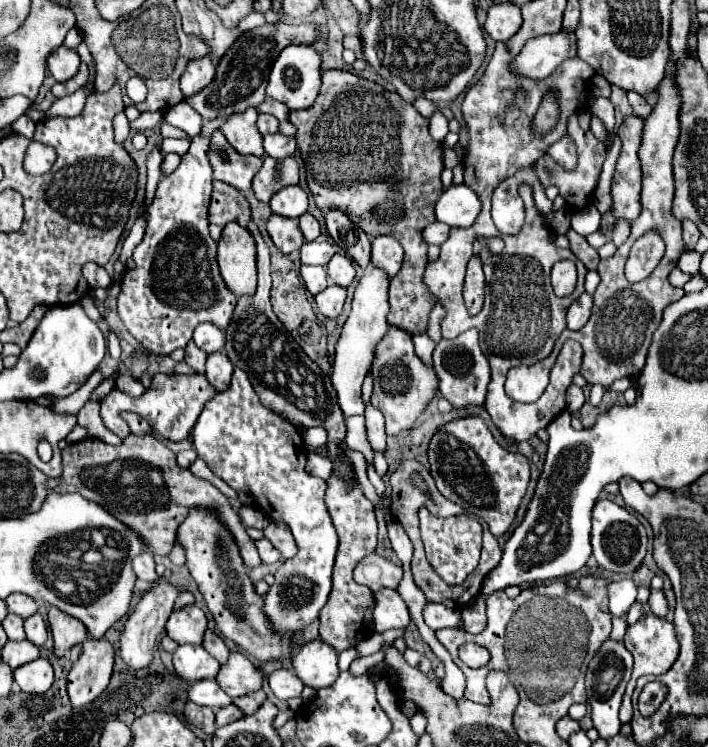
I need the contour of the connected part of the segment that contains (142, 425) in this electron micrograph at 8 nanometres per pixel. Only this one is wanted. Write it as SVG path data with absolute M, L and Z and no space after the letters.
M124 412L122 416L124 416L124 420L128 422L128 426L130 426L130 432L132 432L132 434L148 434L148 432L152 432L150 424L148 424L140 414Z

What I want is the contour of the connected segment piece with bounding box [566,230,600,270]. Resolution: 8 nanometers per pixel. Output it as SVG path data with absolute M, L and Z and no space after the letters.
M568 230L566 236L568 236L568 240L570 240L570 250L572 250L572 254L574 254L578 260L582 260L588 270L596 270L600 258L598 258L598 252L586 242L586 238L582 238L582 236L576 234L574 230Z

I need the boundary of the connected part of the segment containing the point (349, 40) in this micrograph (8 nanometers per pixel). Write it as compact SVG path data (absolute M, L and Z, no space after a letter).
M345 36L343 39L343 46L344 48L348 48L354 51L357 59L365 59L364 53L362 52L362 45L358 37Z

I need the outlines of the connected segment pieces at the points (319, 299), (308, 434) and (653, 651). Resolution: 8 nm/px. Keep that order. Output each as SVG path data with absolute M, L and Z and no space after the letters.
M328 286L324 292L316 294L316 304L318 310L328 316L328 318L336 318L342 312L342 306L346 302L346 288L342 286Z
M306 428L302 432L302 440L310 452L316 452L320 446L326 444L326 430L322 428Z
M646 614L642 616L632 628L628 628L626 636L624 636L624 646L628 648L628 652L634 656L634 672L632 672L632 678L626 686L626 694L624 694L624 700L622 700L622 708L620 708L620 722L622 724L628 724L632 720L632 704L630 704L630 698L632 698L632 690L636 686L636 680L640 676L648 676L648 674L664 674L670 670L670 666L674 664L674 660L678 658L678 640L676 640L676 632L674 632L674 626L662 618L656 618L654 614Z

